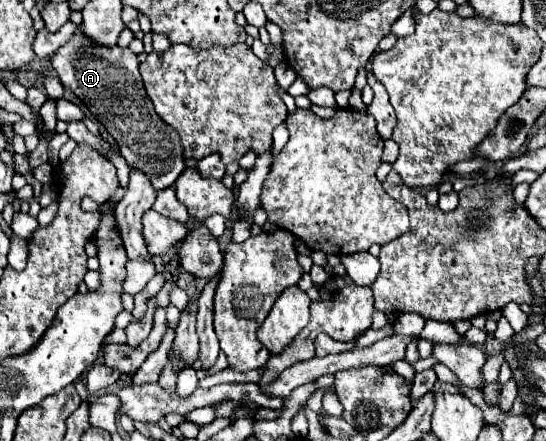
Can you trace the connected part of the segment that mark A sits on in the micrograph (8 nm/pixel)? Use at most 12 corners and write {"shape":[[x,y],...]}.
{"shape":[[78,27],[52,67],[156,191],[186,169],[136,53]]}

